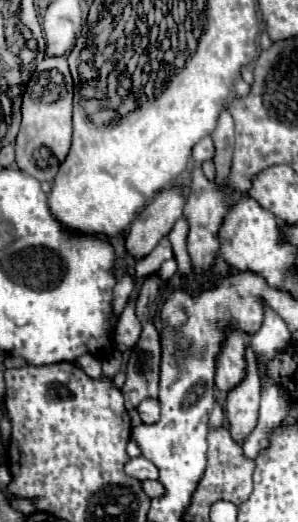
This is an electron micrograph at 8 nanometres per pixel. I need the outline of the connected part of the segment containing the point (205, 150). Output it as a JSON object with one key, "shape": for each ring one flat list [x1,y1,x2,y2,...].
{"shape":[[211,136,201,138,201,140,193,146,193,158,195,158,197,162,211,160,213,154,215,154,215,148,213,148,213,140,211,140]]}

